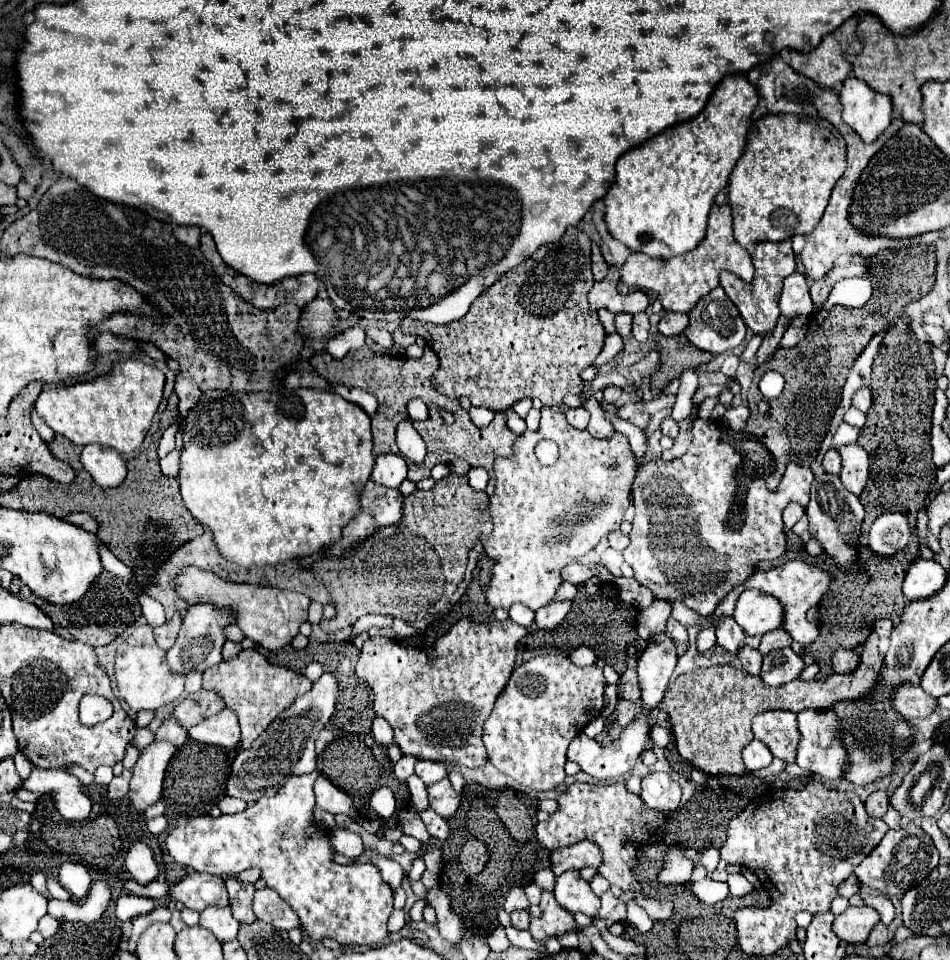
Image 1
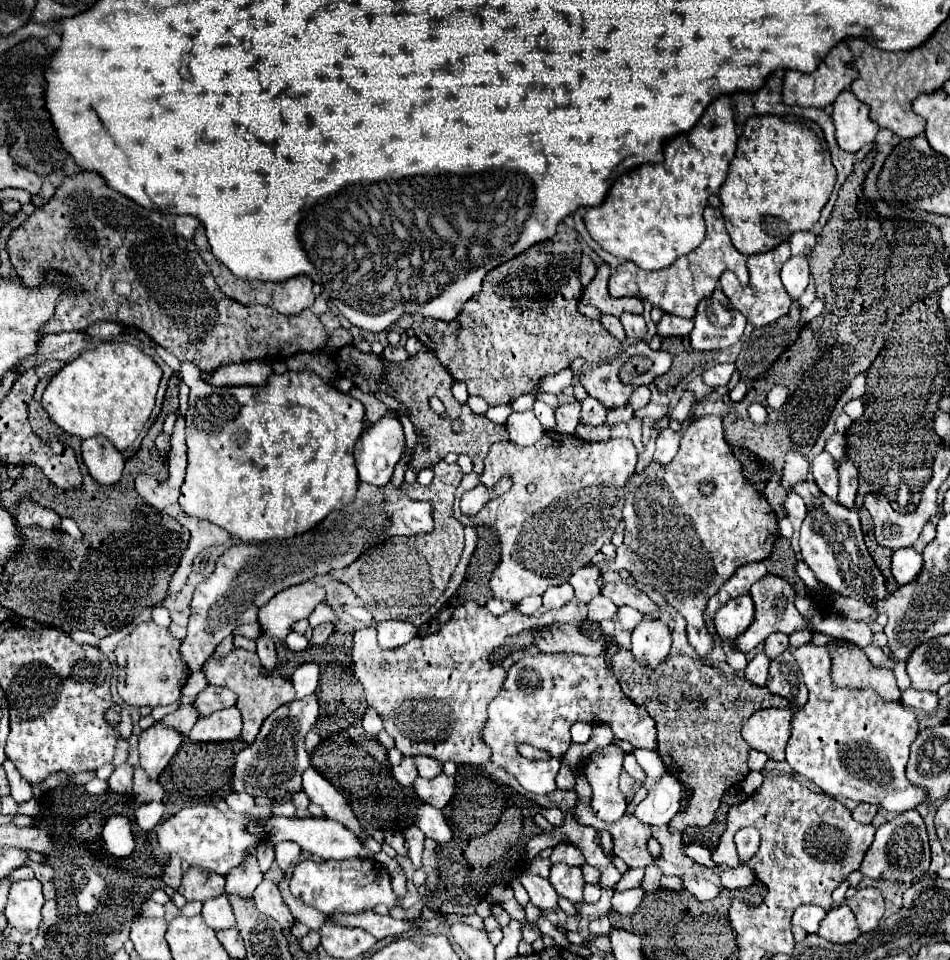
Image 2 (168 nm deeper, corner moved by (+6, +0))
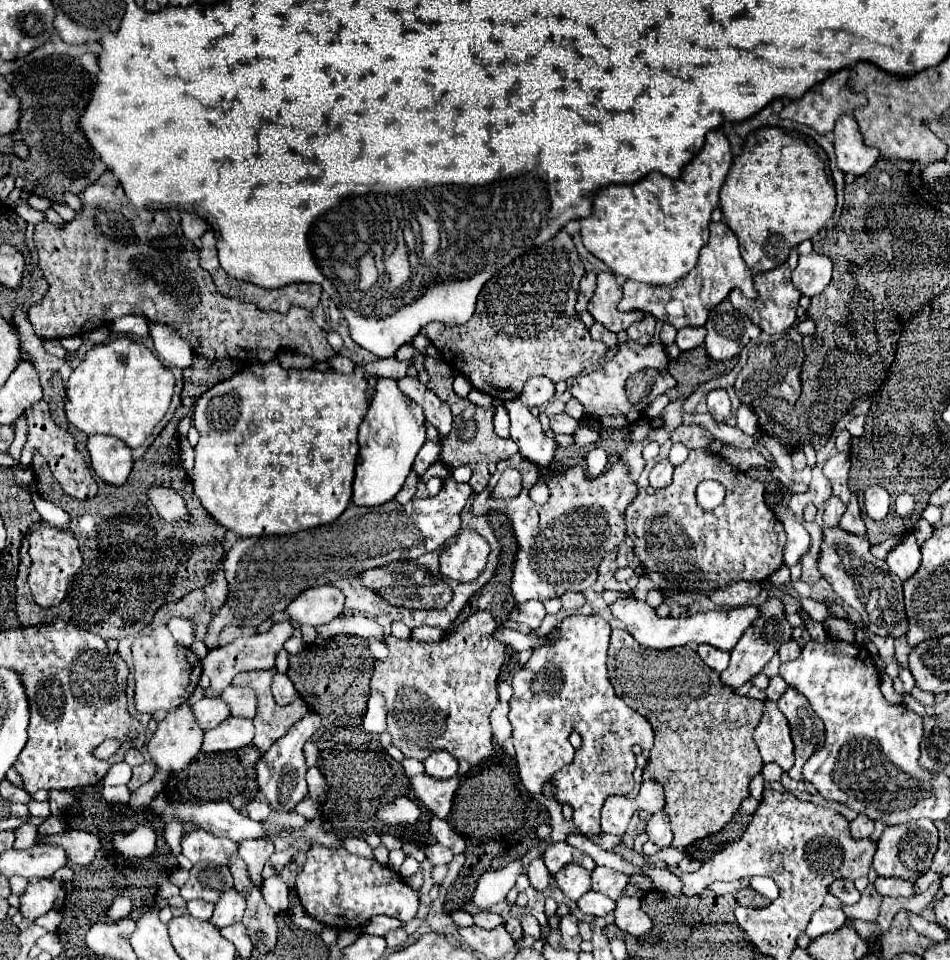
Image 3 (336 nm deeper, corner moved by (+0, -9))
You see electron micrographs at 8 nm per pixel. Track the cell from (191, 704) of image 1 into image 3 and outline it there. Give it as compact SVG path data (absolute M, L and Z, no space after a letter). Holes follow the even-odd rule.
M230 685L222 691L224 701L230 705L232 715L236 717L254 717L256 715L256 693L254 689L246 689L242 685Z

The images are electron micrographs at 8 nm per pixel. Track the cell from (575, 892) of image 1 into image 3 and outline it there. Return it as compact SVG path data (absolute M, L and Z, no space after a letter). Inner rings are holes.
M576 863L564 865L554 877L556 877L556 883L558 883L558 887L562 889L562 893L564 893L566 897L570 897L572 901L578 901L578 897L582 897L586 891L592 889L590 871L582 869L582 867L576 865Z

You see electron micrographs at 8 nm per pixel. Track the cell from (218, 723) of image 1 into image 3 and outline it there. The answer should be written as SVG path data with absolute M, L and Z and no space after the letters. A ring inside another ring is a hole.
M228 717L218 727L206 731L202 751L216 753L216 751L234 751L240 747L250 745L254 739L254 725L252 719Z

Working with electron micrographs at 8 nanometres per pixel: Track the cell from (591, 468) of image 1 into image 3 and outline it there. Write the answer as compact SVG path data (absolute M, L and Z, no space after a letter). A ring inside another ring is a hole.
M516 453L514 457L498 463L496 473L488 481L488 487L472 499L472 509L476 515L500 511L512 519L518 553L510 587L516 603L526 603L530 599L546 601L552 597L562 597L562 593L568 591L586 591L592 587L598 575L600 559L626 537L624 511L636 497L636 485L630 481L622 461L612 465L596 479L588 479L582 467L548 473L546 483L550 487L550 499L546 505L536 505L528 497L530 487L540 479L538 473L538 467ZM508 467L520 471L522 491L510 501L496 501L490 497L492 489L498 483L500 473Z

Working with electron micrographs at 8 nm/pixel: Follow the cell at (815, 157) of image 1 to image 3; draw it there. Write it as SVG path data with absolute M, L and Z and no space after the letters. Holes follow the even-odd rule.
M762 127L746 137L742 153L732 161L720 189L726 225L738 237L742 257L754 273L782 265L792 247L818 235L834 207L834 181L826 173L826 165L802 139L792 139L776 127Z

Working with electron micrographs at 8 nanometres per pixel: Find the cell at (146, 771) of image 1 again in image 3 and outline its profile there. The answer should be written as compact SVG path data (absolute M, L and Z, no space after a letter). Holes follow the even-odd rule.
M182 703L170 711L148 741L148 753L162 771L182 771L202 749L204 731L194 723L192 705Z

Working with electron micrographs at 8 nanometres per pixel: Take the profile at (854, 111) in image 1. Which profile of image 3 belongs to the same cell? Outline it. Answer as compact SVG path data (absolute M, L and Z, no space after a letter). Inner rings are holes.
M842 115L834 127L834 149L838 169L842 173L864 175L880 157L878 149L870 149L864 145L862 135L858 131L858 123L852 115Z

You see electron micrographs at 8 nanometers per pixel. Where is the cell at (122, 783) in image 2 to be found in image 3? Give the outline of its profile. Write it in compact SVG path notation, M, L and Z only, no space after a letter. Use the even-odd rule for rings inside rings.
M142 763L142 765L134 767L132 771L134 771L134 775L132 775L130 783L128 783L128 789L130 789L130 791L136 791L142 783L146 783L146 781L150 781L150 779L154 777L156 765L154 765L154 763Z

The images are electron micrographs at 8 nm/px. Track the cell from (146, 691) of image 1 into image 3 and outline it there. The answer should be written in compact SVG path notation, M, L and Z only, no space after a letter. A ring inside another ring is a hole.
M166 625L156 627L150 635L138 637L132 643L132 655L134 655L134 677L136 677L136 711L138 713L156 713L158 709L170 711L182 705L192 691L198 685L202 665L196 653L192 653L188 647L174 641L172 633Z

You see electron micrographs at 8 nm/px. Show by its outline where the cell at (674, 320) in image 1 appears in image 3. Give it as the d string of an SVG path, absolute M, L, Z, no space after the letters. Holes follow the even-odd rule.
M684 327L676 335L676 345L680 347L680 351L690 351L700 347L704 343L704 337L706 337L704 327Z

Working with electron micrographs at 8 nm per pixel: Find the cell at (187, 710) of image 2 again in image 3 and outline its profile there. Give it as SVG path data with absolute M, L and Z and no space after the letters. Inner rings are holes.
M208 695L192 705L198 725L208 731L214 729L218 723L222 723L230 715L230 707L226 707L226 701L222 701L220 695Z

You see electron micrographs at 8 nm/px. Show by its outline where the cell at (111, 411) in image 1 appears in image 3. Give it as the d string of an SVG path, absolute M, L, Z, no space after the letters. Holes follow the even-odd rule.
M118 337L92 347L66 383L66 415L72 427L86 435L104 433L122 439L130 449L140 447L160 423L174 395L174 375L142 343Z

